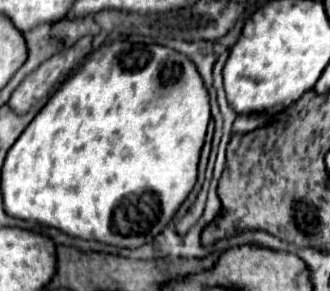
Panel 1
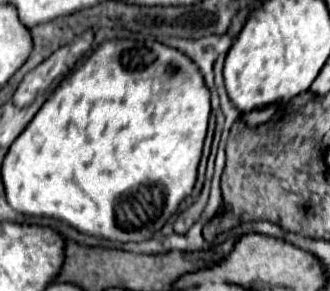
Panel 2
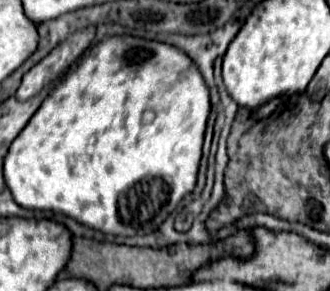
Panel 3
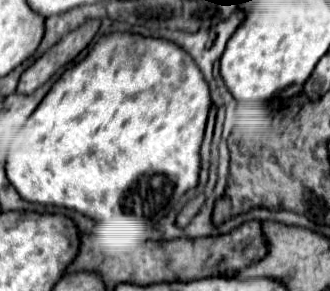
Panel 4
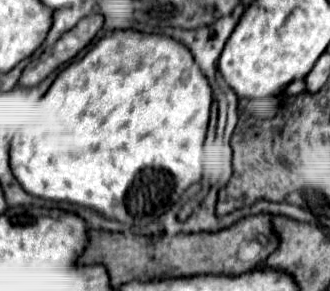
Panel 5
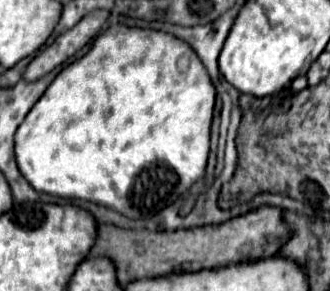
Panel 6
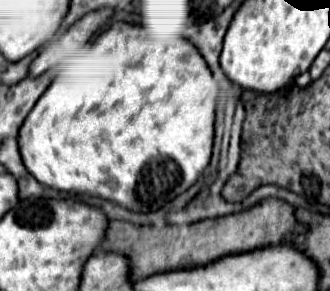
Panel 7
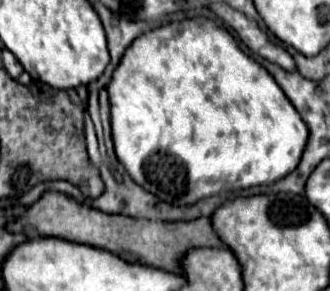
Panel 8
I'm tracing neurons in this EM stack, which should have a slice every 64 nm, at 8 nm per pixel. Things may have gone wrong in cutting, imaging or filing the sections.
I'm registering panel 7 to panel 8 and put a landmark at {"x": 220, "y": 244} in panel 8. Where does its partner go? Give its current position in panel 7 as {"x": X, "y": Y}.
{"x": 109, "y": 244}

